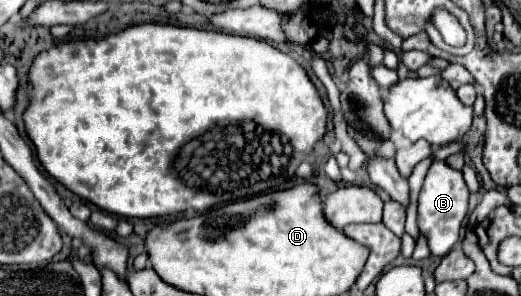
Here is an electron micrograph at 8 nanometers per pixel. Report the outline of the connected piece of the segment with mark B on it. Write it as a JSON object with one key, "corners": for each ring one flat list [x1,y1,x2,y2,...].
{"corners":[[434,161,424,179,420,197,418,197,418,227,420,233,428,239,430,253,444,257,460,237,460,227,468,211,468,187,462,179,462,173,448,167,444,161]]}

